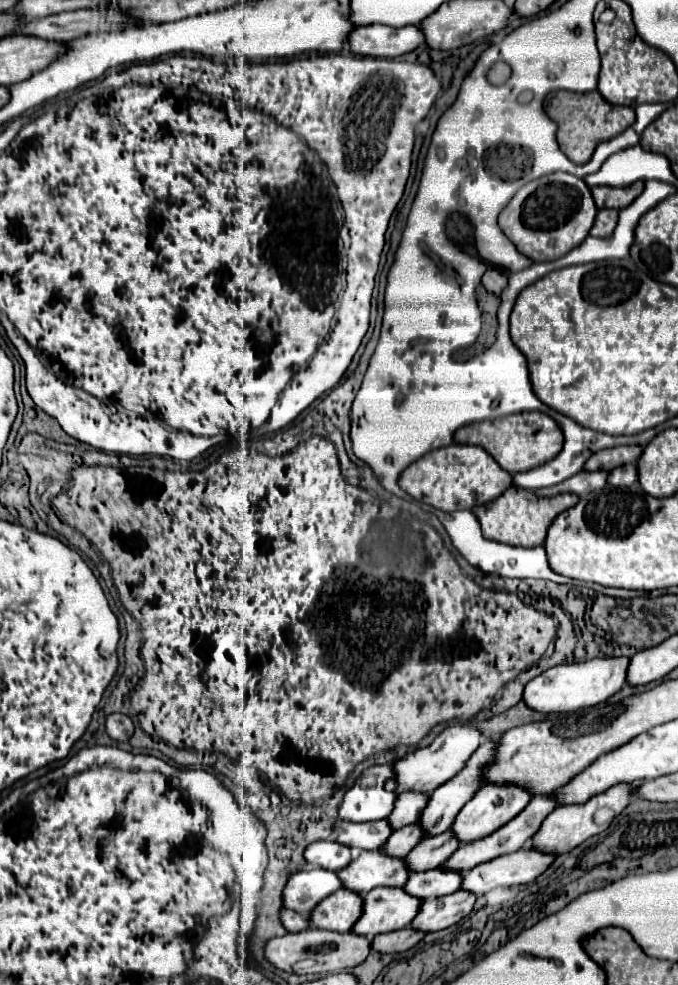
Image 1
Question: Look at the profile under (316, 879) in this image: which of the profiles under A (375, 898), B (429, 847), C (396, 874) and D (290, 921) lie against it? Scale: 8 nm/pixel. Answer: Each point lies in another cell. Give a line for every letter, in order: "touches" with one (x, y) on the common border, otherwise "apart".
A: apart
B: apart
C: touches (339, 880)
D: touches (295, 911)

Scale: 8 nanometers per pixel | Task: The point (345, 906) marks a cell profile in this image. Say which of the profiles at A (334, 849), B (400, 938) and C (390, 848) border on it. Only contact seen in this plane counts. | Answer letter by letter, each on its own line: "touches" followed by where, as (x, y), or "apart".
A: apart
B: apart
C: apart

